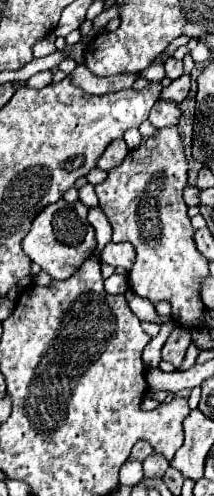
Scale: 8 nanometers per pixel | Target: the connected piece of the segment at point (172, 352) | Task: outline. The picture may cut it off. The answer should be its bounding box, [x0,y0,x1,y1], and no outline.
[163,327,191,367]

